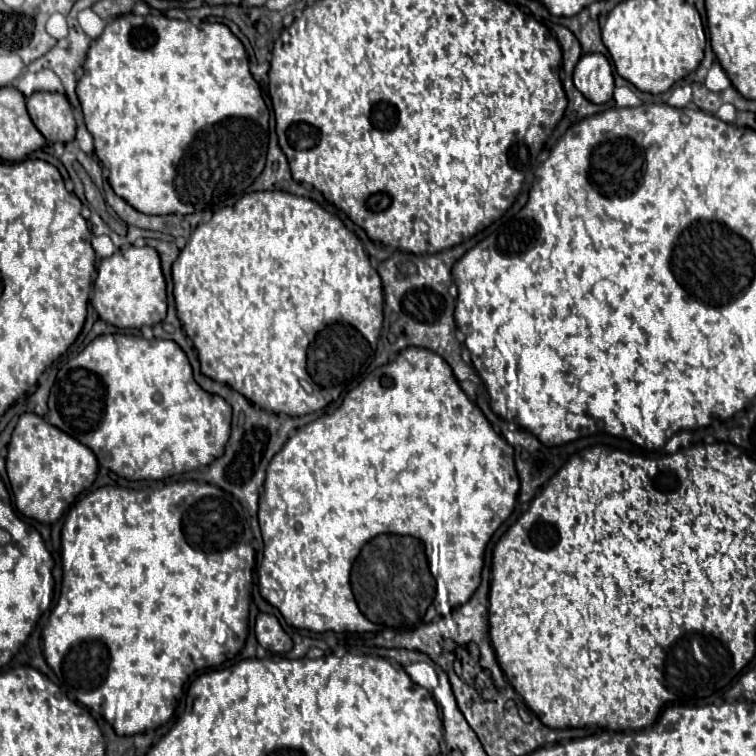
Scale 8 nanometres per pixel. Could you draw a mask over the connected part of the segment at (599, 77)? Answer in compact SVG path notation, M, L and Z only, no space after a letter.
M583 54L575 66L573 82L575 88L595 104L603 104L613 98L613 70L603 54Z

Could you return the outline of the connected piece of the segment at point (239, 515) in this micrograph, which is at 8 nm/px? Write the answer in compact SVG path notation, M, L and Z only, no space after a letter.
M171 482L163 488L145 488L131 490L121 486L103 486L91 494L85 494L69 510L61 533L61 555L63 566L63 584L56 605L51 609L47 626L43 630L43 654L51 670L59 676L63 692L69 692L77 702L101 714L117 734L133 736L149 728L157 728L175 712L175 702L183 694L183 686L189 676L197 670L221 666L227 656L235 656L247 638L247 618L251 604L252 575L255 569L255 551L251 548L251 526L243 506L219 486L207 482Z

